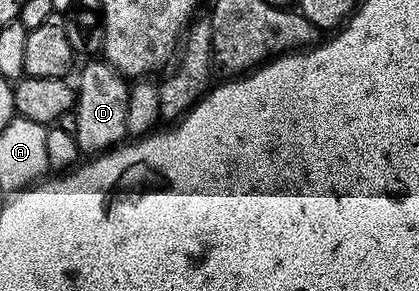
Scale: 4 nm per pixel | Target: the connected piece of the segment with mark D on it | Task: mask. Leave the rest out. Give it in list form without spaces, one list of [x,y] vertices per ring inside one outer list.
[[[97,58],[80,72],[80,88],[75,89],[74,111],[78,118],[78,130],[74,134],[81,153],[99,154],[117,147],[128,136],[126,130],[126,102],[129,85],[125,77],[114,71],[103,59]]]

